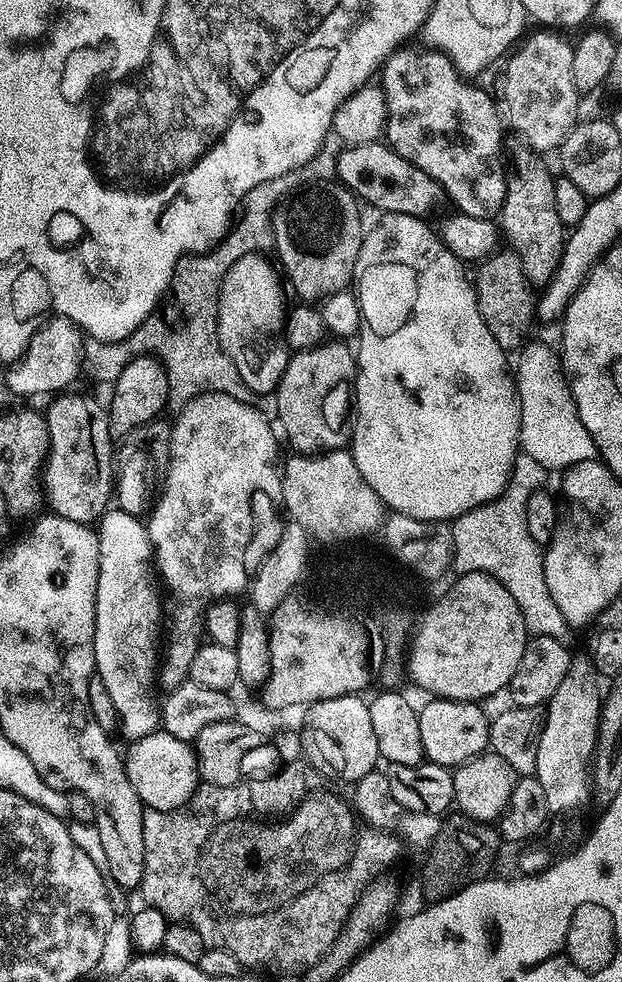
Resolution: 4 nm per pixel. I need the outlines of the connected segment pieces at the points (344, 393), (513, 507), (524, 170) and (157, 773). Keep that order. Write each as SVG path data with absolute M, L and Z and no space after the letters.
M321 342L315 348L305 348L289 355L288 365L280 379L275 394L278 398L278 414L275 419L284 427L292 450L301 455L317 455L326 451L337 451L345 447L352 438L354 423L354 385L358 365L353 349L348 349L344 342L328 344Z
M525 454L517 455L516 461L512 463L508 485L504 487L502 494L451 521L451 567L460 574L484 572L502 582L502 586L510 590L514 602L518 602L518 610L522 610L524 624L532 636L549 636L568 644L570 626L566 618L562 618L562 610L554 606L550 590L546 590L544 553L541 545L530 538L530 530L526 530L526 502L530 502L530 494L545 487L544 479L549 476L549 470L534 458Z
M527 146L507 149L506 179L508 189L498 217L499 227L505 241L509 240L511 251L522 248L564 248L566 225L558 218L554 207L554 176L544 165L545 157Z
M157 730L135 741L131 747L128 756L126 752L123 757L124 769L130 786L134 786L145 809L154 812L174 812L183 809L201 783L193 745L187 740L174 738L174 734Z

